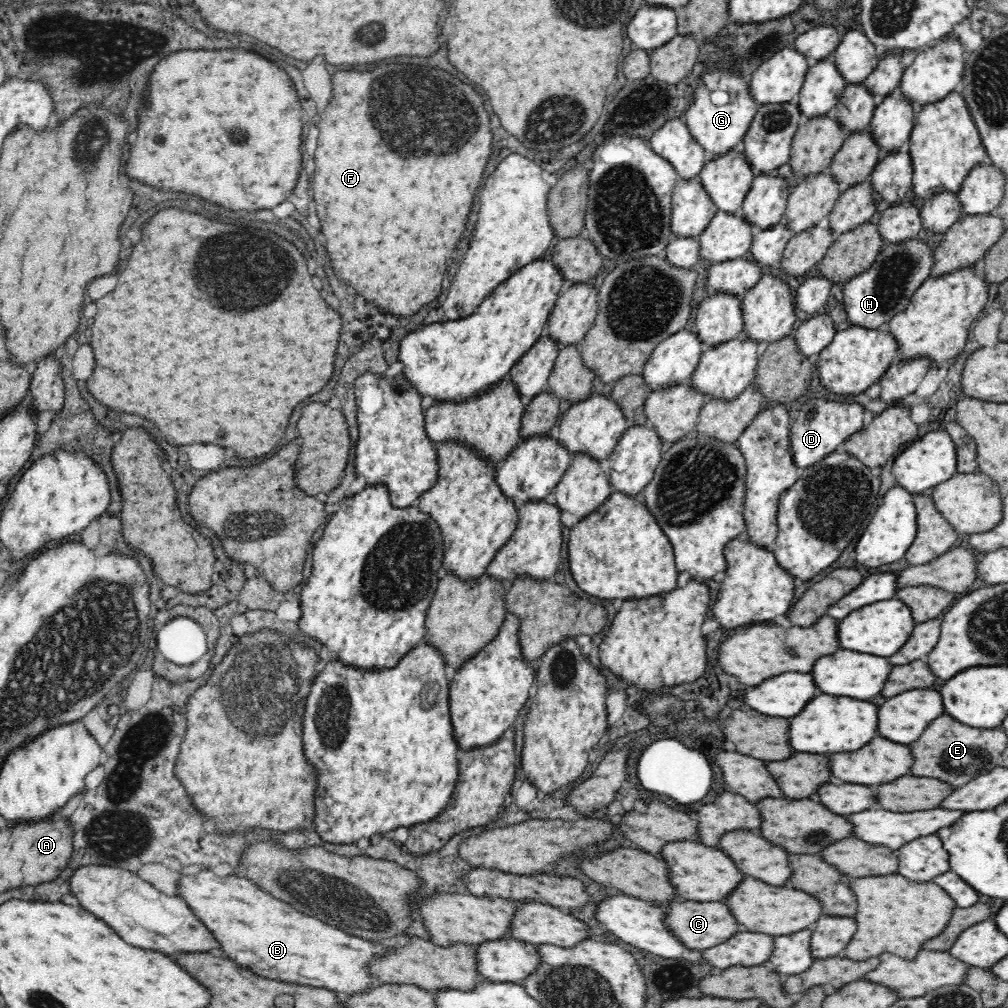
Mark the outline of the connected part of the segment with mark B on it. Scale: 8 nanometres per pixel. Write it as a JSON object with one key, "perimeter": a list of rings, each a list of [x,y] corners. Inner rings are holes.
{"perimeter":[[[206,869],[196,876],[183,875],[179,890],[180,898],[209,928],[230,959],[270,980],[357,995],[381,984],[369,966],[374,959],[395,951],[379,941],[350,936],[344,930],[306,916],[266,894],[248,878],[237,875],[221,878]]]}

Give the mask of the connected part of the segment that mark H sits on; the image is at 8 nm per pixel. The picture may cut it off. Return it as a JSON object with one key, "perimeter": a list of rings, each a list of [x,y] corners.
{"perimeter":[[[917,238],[898,244],[886,244],[877,257],[868,272],[852,277],[843,286],[843,305],[849,326],[885,328],[894,315],[908,306],[913,292],[930,278],[934,263],[930,246]]]}

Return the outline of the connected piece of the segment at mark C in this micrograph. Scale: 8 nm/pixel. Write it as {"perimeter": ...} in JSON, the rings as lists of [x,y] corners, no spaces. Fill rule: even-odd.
{"perimeter":[[[672,901],[670,906],[670,912],[667,912],[668,918],[666,918],[669,930],[674,932],[676,938],[682,940],[682,944],[691,948],[692,950],[703,951],[707,948],[712,948],[716,944],[722,944],[725,940],[728,940],[730,936],[734,936],[742,930],[736,917],[732,916],[730,908],[722,902],[676,902]]]}

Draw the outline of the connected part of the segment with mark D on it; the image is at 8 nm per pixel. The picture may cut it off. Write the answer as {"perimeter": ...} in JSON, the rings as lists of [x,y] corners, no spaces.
{"perimeter":[[[813,397],[808,400],[806,405],[798,410],[797,421],[794,422],[789,435],[794,465],[803,471],[832,454],[840,444],[845,443],[855,432],[863,428],[864,411],[862,406],[855,404],[852,399],[830,402]]]}

